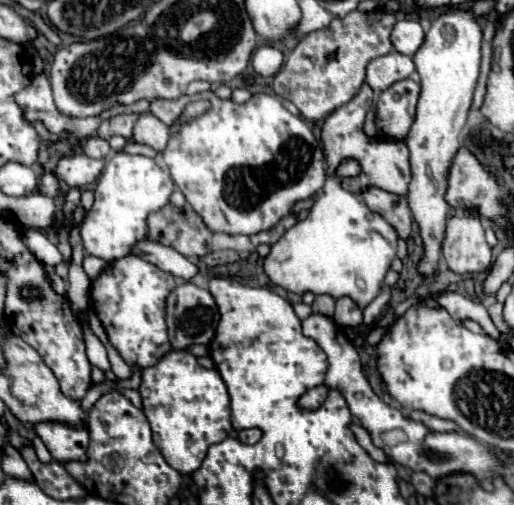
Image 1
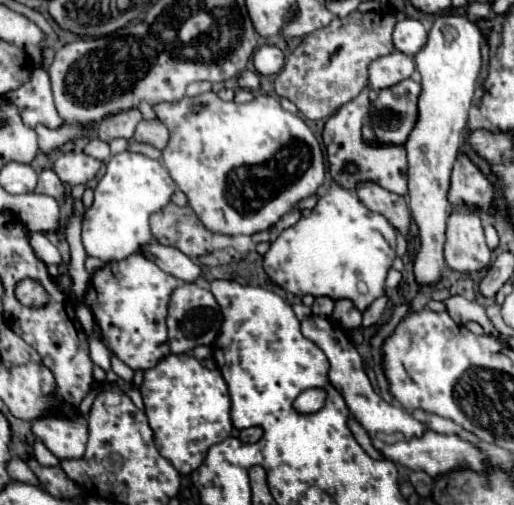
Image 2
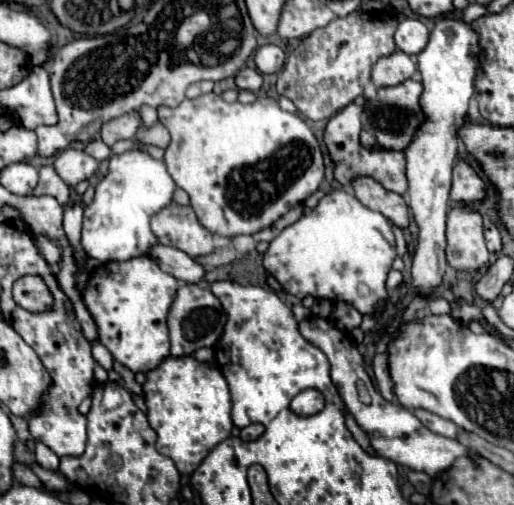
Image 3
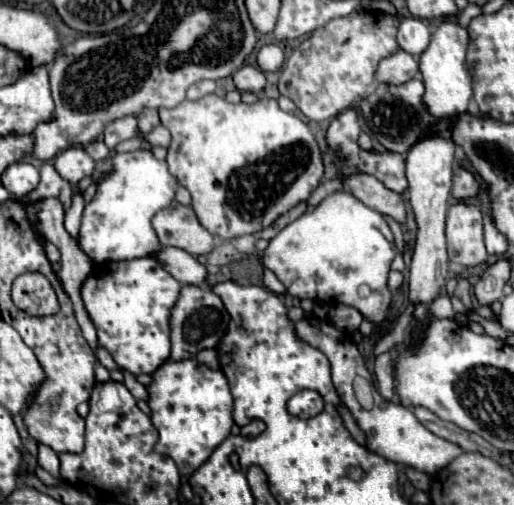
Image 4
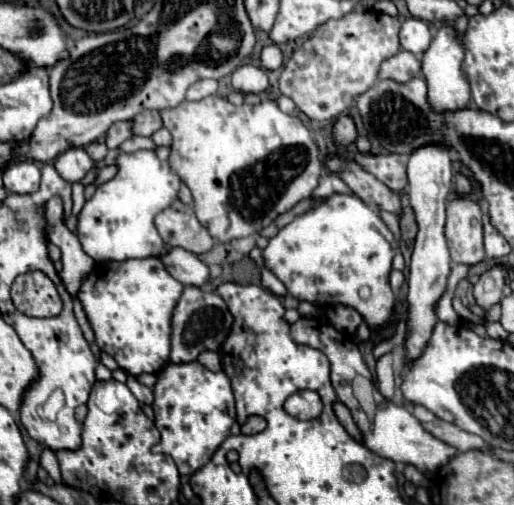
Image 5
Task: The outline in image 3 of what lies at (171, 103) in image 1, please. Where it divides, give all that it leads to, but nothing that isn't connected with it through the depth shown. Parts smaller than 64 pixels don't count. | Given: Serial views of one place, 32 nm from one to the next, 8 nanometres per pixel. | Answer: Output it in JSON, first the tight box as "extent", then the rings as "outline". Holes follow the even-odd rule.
{"extent":[156,94,324,236],"outline":[[[202,94],[194,100],[186,98],[176,108],[156,108],[158,120],[168,128],[172,140],[164,152],[164,162],[174,182],[188,192],[200,224],[212,234],[240,236],[256,234],[270,228],[290,208],[314,194],[324,180],[324,158],[320,144],[306,122],[282,110],[278,100],[258,96],[252,104],[224,102],[218,94]]]}

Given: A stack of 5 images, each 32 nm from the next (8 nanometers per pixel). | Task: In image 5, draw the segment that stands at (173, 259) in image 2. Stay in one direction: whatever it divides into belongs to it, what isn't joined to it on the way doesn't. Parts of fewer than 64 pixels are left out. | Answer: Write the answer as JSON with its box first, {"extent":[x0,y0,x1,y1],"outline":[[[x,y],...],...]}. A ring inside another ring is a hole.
{"extent":[160,248,208,286],"outline":[[[168,248],[164,256],[160,256],[168,272],[180,280],[184,286],[202,286],[208,280],[208,266],[202,264],[192,252],[182,248]]]}

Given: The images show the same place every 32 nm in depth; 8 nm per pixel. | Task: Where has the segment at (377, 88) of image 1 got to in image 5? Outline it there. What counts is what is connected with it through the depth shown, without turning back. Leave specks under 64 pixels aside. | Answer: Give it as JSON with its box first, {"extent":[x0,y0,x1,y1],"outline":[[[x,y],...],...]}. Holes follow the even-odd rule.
{"extent":[380,50,420,84],"outline":[[[400,50],[396,56],[384,60],[380,66],[380,80],[396,80],[398,84],[412,80],[416,74],[420,74],[420,60],[406,50]]]}

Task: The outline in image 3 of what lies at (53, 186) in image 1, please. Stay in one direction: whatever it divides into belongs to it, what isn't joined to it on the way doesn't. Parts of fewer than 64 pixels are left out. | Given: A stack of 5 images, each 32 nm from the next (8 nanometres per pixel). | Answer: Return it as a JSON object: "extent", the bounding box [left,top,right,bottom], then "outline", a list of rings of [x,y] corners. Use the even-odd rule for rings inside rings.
{"extent":[34,166,70,204],"outline":[[[52,166],[40,168],[40,182],[34,188],[34,194],[48,194],[48,196],[64,196],[64,204],[68,204],[70,188],[66,182],[60,180],[60,176],[54,172]]]}

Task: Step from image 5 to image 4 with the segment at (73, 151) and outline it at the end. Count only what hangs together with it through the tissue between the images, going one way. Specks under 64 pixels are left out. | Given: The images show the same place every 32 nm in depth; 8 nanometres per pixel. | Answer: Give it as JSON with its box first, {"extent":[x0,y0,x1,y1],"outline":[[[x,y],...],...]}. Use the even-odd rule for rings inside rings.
{"extent":[54,148,96,186],"outline":[[[68,148],[54,158],[54,168],[66,182],[76,186],[82,178],[92,176],[96,162],[82,148]]]}

